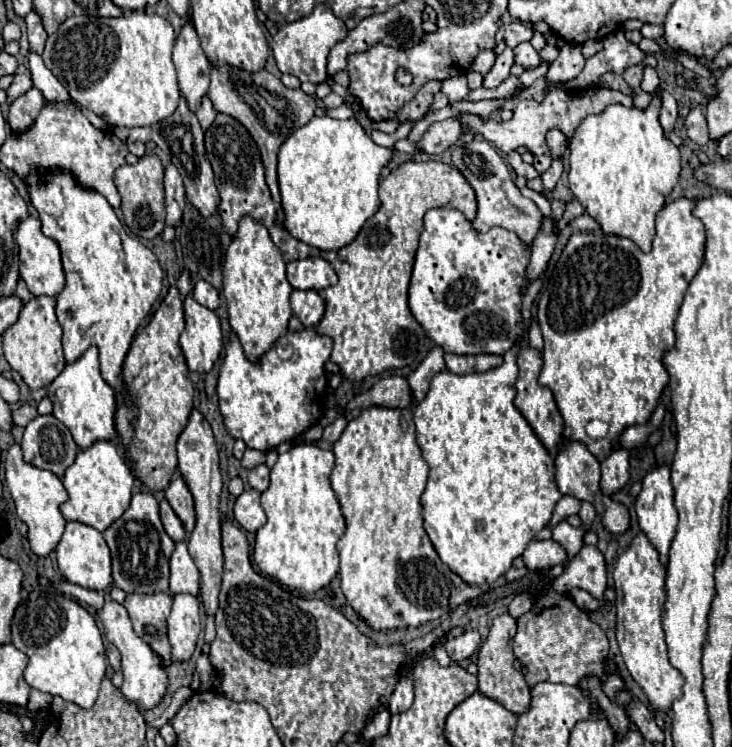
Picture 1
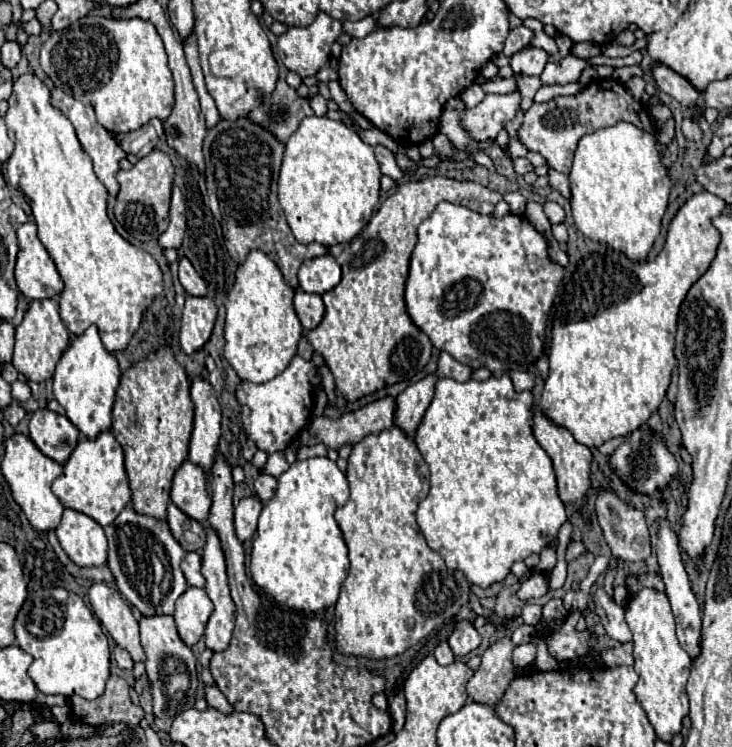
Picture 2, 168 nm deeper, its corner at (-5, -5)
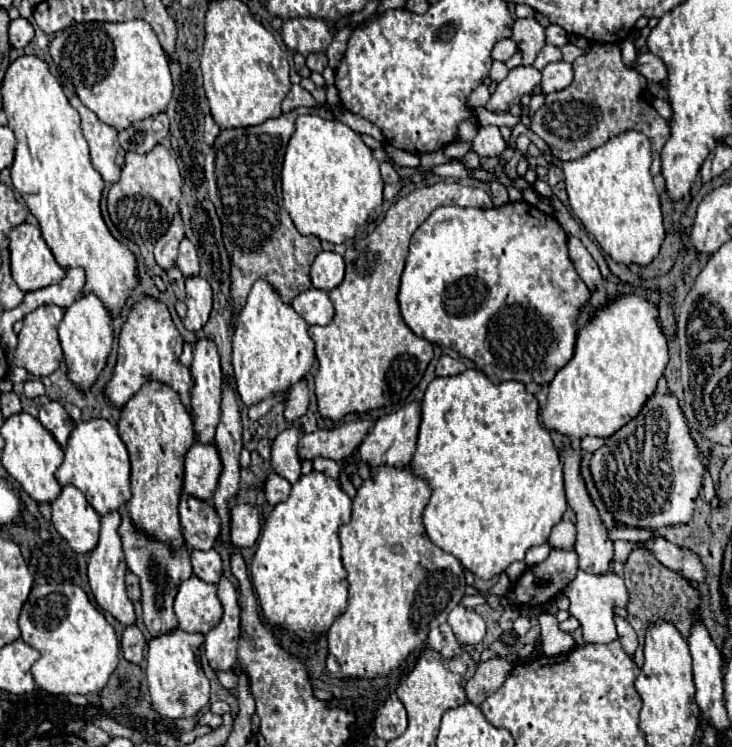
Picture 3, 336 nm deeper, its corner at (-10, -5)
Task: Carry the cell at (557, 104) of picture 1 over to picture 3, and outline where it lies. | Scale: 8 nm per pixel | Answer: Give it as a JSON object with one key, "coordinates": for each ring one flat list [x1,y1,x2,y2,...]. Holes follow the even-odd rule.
{"coordinates":[[591,45,589,53,573,61,575,79,569,87,549,93,543,107,531,119,531,131,537,133,561,161,587,155,591,149,607,143,625,131,639,131,651,141,651,175,661,173,661,149,669,137,667,121,643,99,647,79,621,61,617,45]]}

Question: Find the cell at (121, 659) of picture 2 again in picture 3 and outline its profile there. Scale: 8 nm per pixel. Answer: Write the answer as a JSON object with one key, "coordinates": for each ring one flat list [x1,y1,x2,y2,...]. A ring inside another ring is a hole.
{"coordinates":[[137,625,125,627,123,637,121,637,121,649,123,649,123,655,125,655,127,661,141,663,145,645,147,645,147,641,145,641,145,637,143,637,143,633]]}

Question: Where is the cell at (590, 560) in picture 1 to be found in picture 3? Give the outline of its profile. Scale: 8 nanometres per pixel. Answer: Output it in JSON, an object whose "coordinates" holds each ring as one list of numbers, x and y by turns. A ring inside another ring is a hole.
{"coordinates":[[615,617,615,625,617,625,617,633,619,633,619,641,621,641,623,651,627,655,633,655,635,649,637,649,637,633,633,631,631,623,627,619]]}

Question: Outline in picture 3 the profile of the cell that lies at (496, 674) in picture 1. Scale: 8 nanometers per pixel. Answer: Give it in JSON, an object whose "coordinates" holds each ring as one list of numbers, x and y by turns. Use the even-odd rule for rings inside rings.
{"coordinates":[[501,657,479,663,475,675,465,683,467,701,473,705,479,705,485,697,493,695,503,685,503,681,511,673,511,669,513,669,511,663]]}

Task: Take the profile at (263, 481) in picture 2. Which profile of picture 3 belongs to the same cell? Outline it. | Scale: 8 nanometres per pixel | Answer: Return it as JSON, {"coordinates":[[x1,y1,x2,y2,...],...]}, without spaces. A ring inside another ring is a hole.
{"coordinates":[[271,473,267,477,267,483,265,483,265,497,271,505,277,505,279,501,285,501,291,493,291,485,287,479,283,479,281,475,277,473]]}

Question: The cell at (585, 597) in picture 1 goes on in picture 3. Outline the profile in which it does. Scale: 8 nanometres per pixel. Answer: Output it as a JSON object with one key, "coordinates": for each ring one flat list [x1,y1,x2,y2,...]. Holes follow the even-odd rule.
{"coordinates":[[579,571,575,581,567,585,563,595,569,599,571,607,569,613,577,617,583,629,583,641,585,643,609,643,617,639,615,631,615,607,627,607,629,595,623,579,615,573,605,575,591,575,585,571]]}

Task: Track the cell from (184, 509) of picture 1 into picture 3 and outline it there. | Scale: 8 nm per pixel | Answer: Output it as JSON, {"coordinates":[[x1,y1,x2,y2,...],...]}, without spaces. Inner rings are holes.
{"coordinates":[[197,441,185,455,185,481,183,491,199,499,211,499,223,471,217,445,211,441,203,445]]}

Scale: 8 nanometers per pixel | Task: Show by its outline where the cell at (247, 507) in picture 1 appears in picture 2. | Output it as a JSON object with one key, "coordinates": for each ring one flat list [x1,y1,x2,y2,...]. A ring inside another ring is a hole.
{"coordinates":[[258,497,242,499,234,509,234,527,240,541,252,539,258,527,258,515,262,511,262,501]]}

